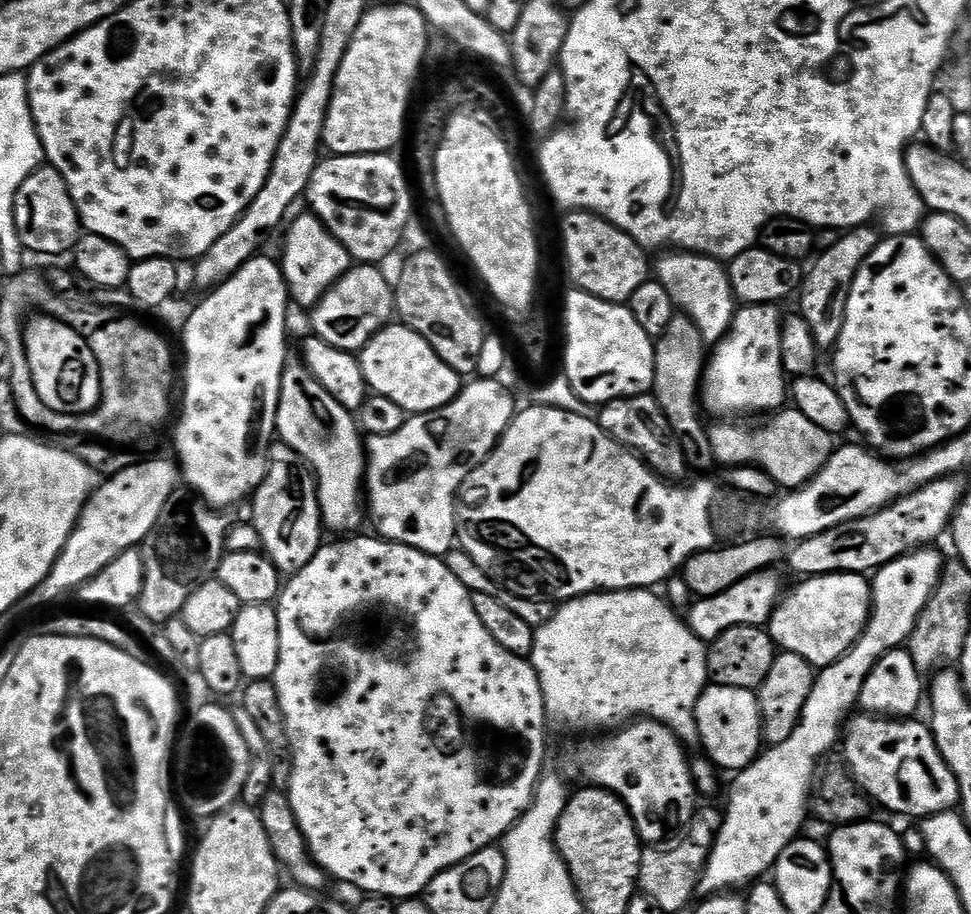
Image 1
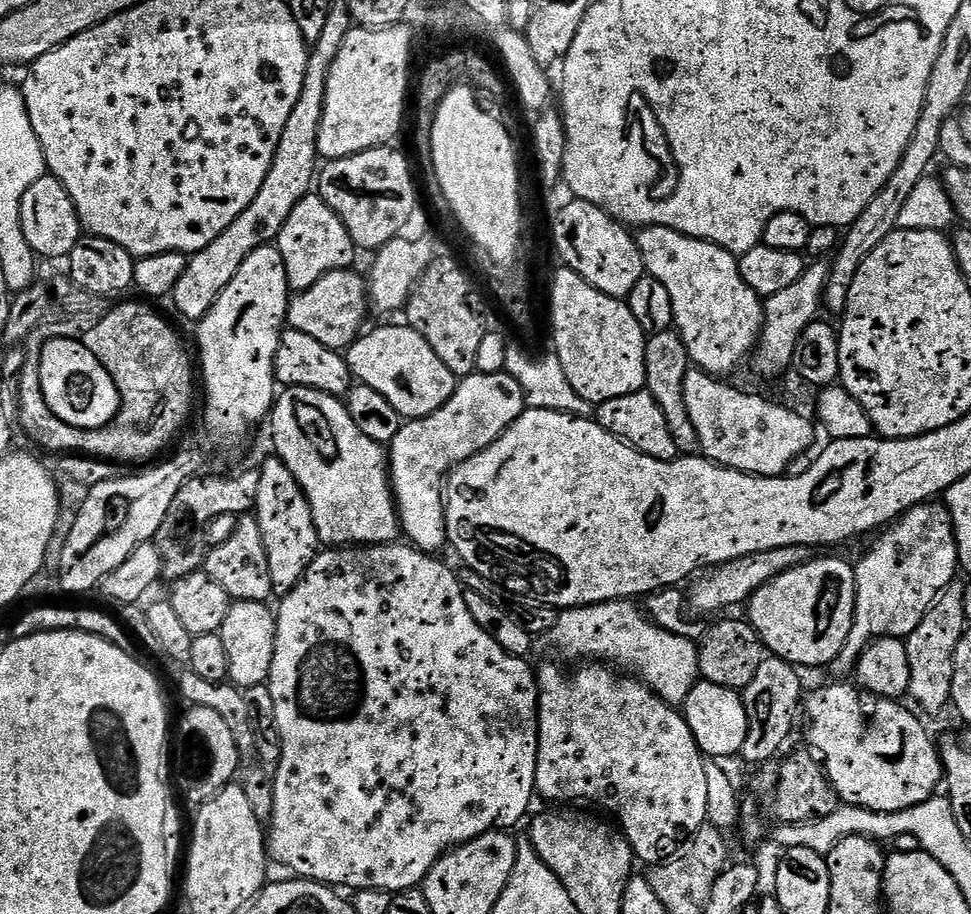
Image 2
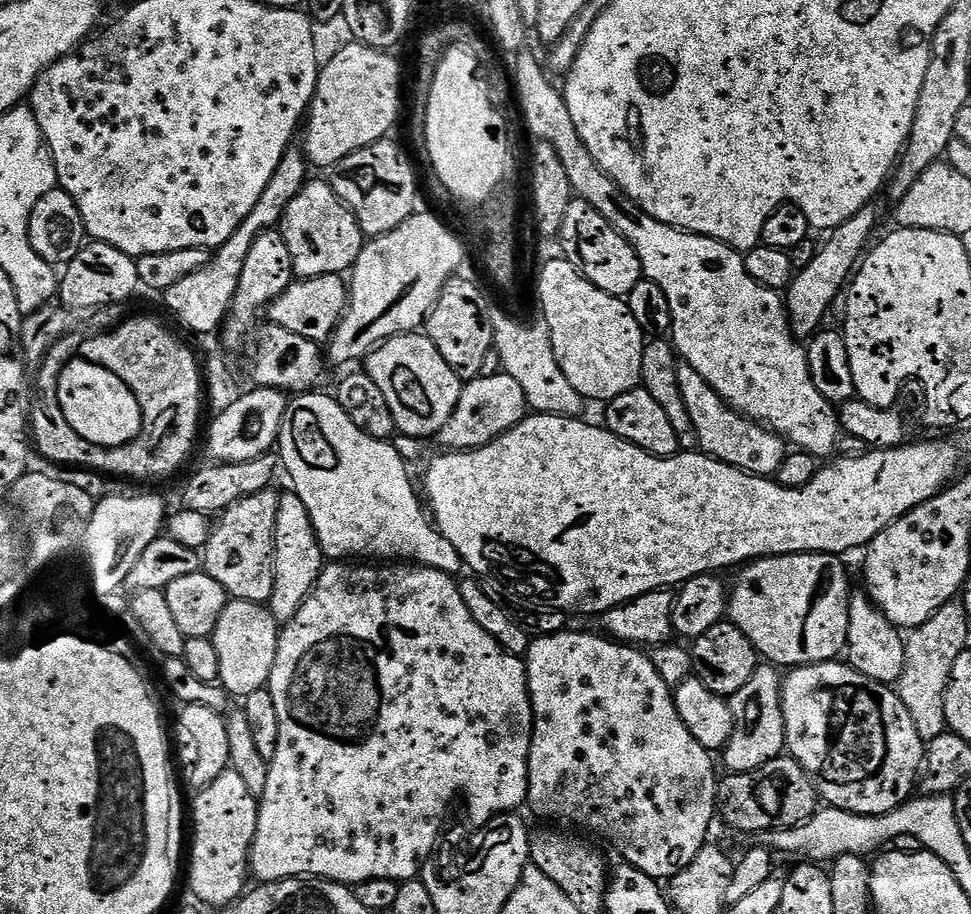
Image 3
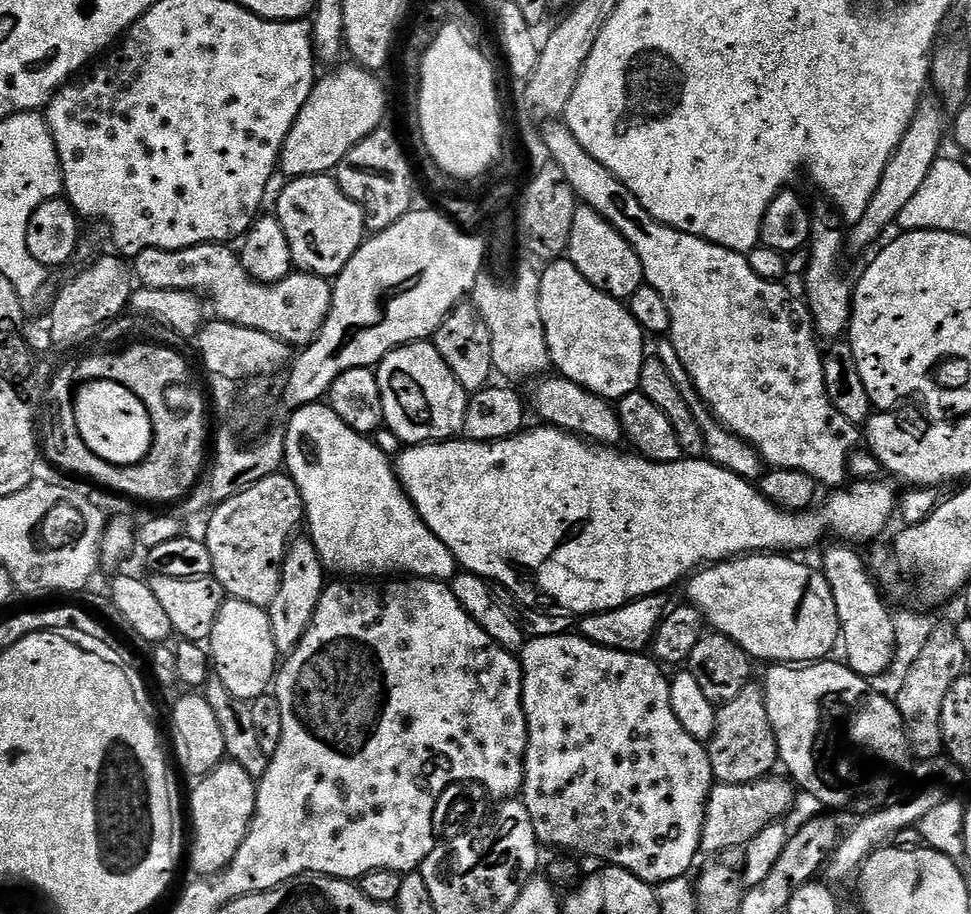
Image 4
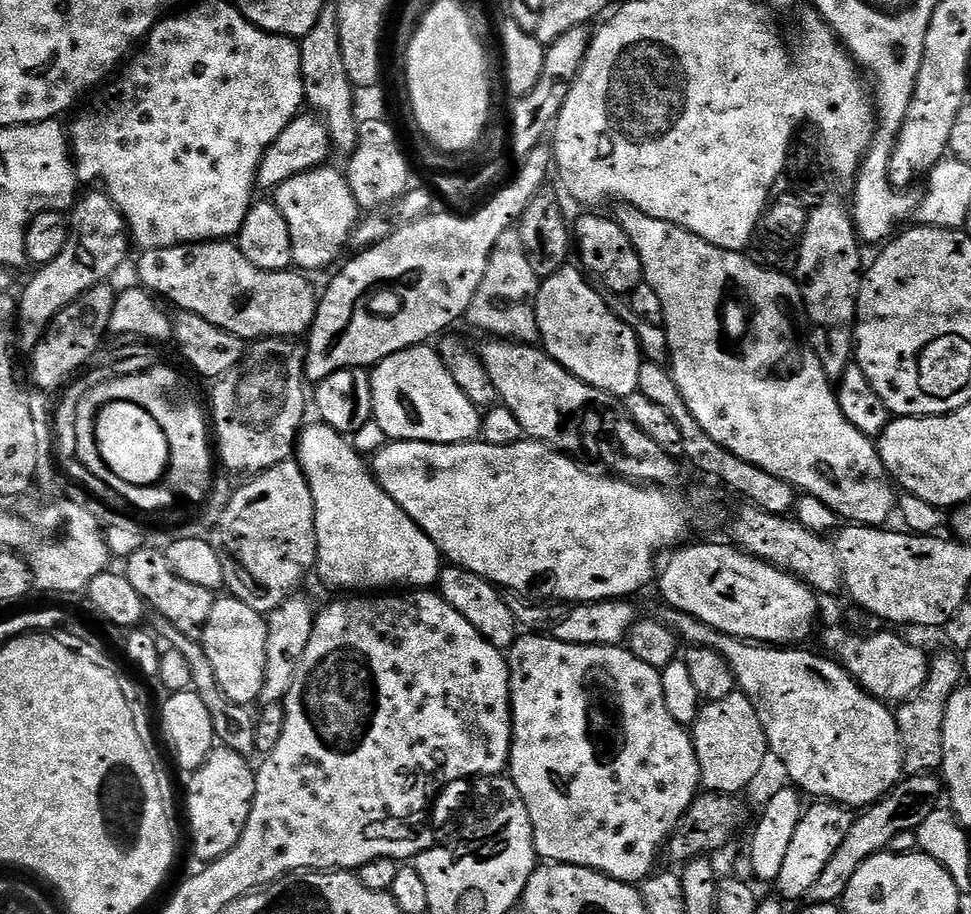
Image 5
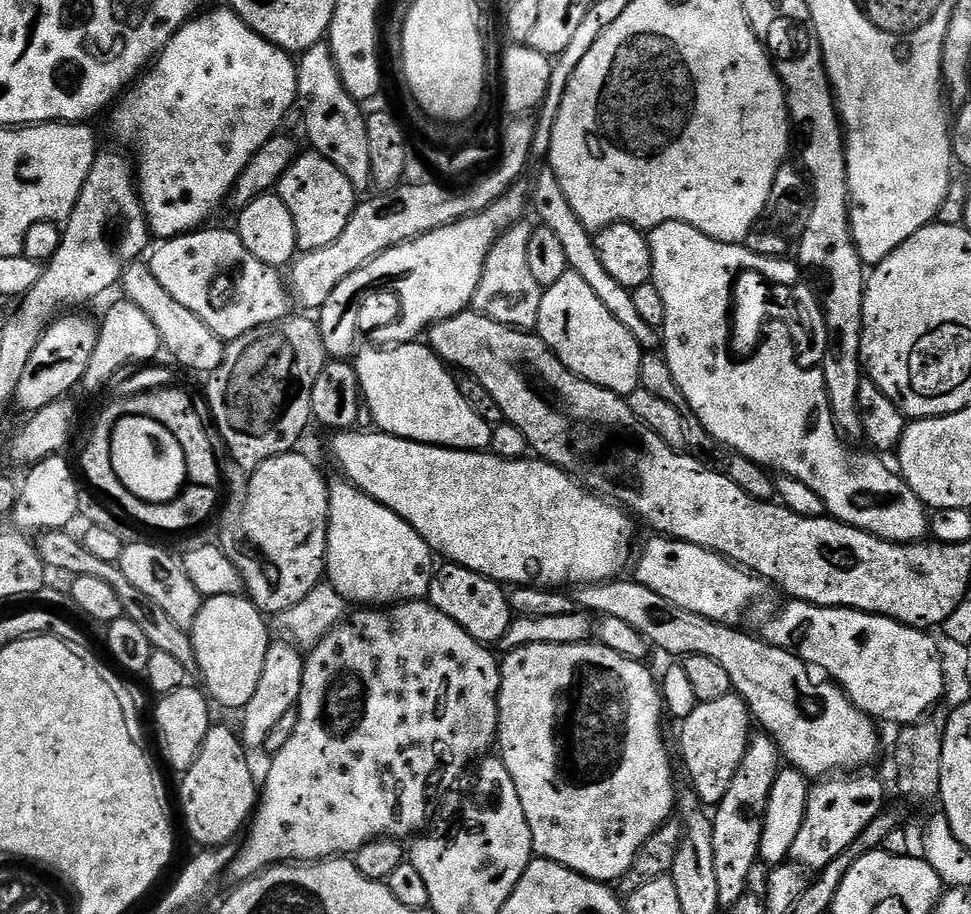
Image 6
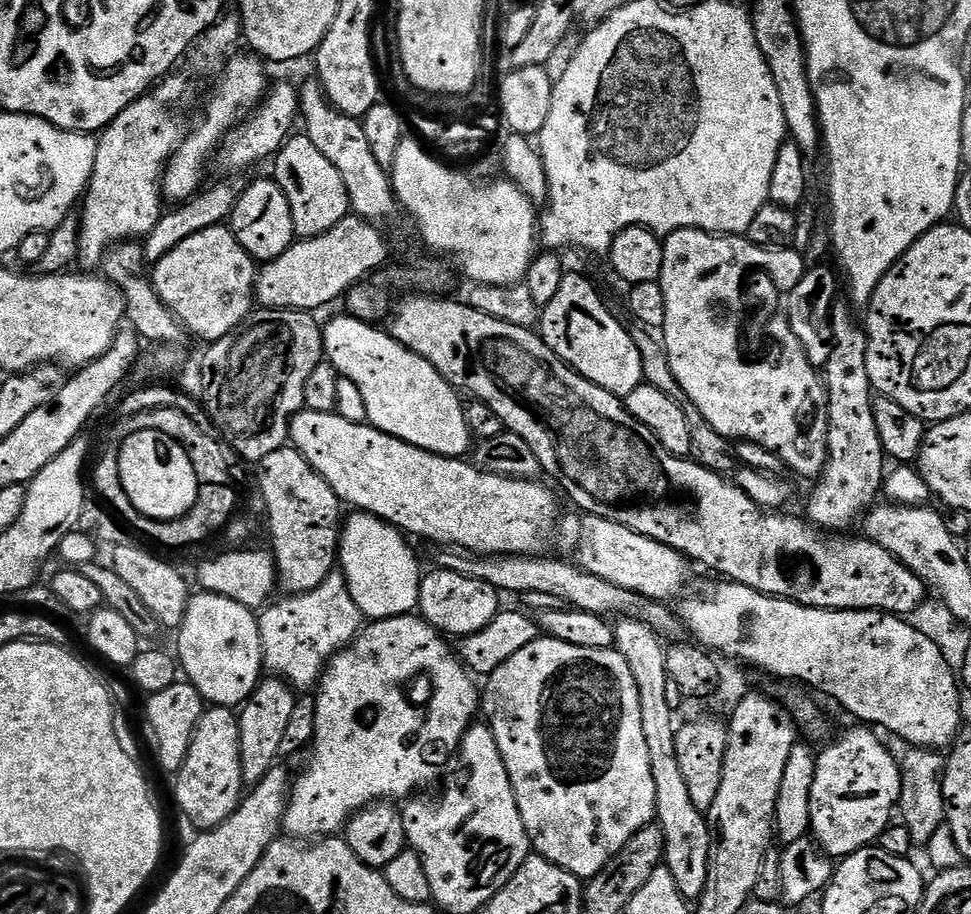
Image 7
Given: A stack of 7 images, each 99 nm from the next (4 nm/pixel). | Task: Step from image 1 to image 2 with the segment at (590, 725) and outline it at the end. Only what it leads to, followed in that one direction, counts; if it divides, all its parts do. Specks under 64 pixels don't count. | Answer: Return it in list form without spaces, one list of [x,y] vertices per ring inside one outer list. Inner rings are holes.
[[[611,600],[581,608],[565,608],[548,633],[547,643],[552,643],[568,660],[607,662],[617,669],[631,670],[667,704],[682,706],[690,690],[694,690],[701,679],[697,641],[670,634],[670,630],[662,630],[648,619],[645,609],[636,604],[639,603],[632,600]]]

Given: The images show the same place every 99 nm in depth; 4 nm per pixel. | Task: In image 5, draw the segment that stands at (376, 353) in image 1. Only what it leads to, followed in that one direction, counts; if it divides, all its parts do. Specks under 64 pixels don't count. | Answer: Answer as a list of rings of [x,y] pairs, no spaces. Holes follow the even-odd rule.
[[[432,346],[407,348],[390,358],[381,360],[370,372],[372,378],[372,393],[374,394],[375,427],[380,427],[388,435],[389,441],[417,440],[431,444],[466,444],[475,441],[480,436],[482,423],[481,413],[476,405],[458,390],[458,382],[450,378],[450,370],[442,362],[439,351]]]

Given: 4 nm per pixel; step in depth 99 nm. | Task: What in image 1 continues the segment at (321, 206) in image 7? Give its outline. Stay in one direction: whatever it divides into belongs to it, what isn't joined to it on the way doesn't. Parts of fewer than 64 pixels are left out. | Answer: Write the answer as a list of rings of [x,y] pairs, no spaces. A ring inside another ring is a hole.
[[[305,214],[294,220],[287,225],[288,233],[287,228],[283,233],[284,253],[278,256],[278,263],[280,271],[284,273],[291,303],[295,307],[297,304],[300,308],[311,310],[354,267],[354,261],[346,246],[342,246],[342,242],[330,234],[328,227],[318,217]]]

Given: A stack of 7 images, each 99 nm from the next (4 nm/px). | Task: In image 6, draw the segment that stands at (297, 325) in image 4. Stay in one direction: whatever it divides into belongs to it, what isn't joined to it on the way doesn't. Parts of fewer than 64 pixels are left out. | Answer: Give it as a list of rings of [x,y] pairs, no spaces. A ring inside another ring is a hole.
[[[201,227],[199,230],[185,232],[183,236],[173,236],[170,240],[160,240],[151,249],[150,263],[154,278],[162,282],[162,287],[168,291],[186,310],[194,310],[218,338],[225,342],[237,340],[240,336],[246,336],[250,330],[258,326],[266,326],[270,322],[278,322],[289,315],[288,300],[290,304],[290,288],[280,277],[281,273],[271,268],[266,262],[254,258],[250,250],[242,242],[239,231],[228,228]]]

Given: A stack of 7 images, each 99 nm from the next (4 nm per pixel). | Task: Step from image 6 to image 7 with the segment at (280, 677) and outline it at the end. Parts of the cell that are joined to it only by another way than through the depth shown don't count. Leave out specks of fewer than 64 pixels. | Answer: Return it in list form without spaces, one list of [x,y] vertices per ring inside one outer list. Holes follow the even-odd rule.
[[[264,678],[256,685],[252,697],[239,709],[240,749],[245,785],[253,786],[259,783],[281,759],[282,738],[297,699],[297,693],[289,685],[276,678]]]

